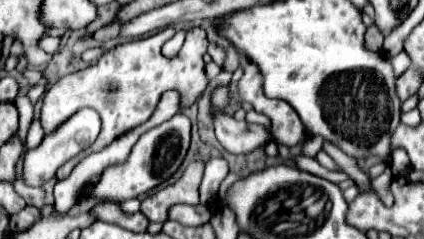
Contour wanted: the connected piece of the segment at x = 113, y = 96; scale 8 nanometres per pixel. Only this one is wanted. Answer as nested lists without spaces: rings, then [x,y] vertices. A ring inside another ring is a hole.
[[[165,28],[149,38],[119,44],[107,50],[97,64],[61,78],[57,84],[53,84],[47,90],[43,108],[41,108],[41,124],[47,134],[59,124],[63,124],[71,114],[75,114],[75,110],[81,110],[81,108],[95,108],[103,120],[103,128],[97,142],[93,142],[87,150],[83,150],[69,162],[65,162],[57,170],[59,180],[65,180],[71,174],[71,170],[91,152],[103,150],[127,130],[133,130],[141,126],[143,122],[147,122],[165,90],[179,90],[181,106],[191,106],[201,96],[201,92],[207,86],[207,76],[203,70],[205,66],[203,54],[207,52],[207,34],[201,28],[193,28],[191,32],[187,32],[185,44],[179,50],[179,54],[175,58],[165,58],[161,54],[161,46],[173,34],[175,34],[173,28]]]

